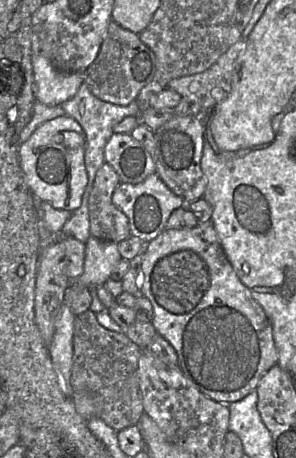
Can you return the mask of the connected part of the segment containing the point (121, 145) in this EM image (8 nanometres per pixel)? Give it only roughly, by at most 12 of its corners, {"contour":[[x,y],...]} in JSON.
{"contour":[[114,132],[104,158],[123,183],[156,172],[148,151],[129,133]]}

